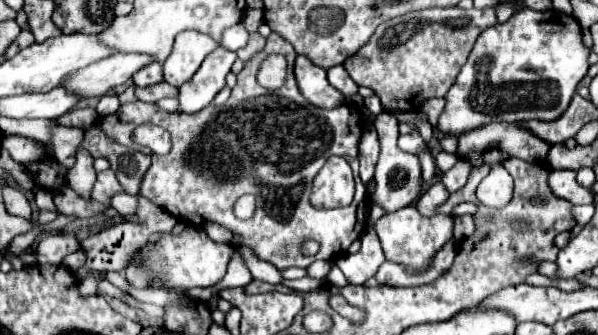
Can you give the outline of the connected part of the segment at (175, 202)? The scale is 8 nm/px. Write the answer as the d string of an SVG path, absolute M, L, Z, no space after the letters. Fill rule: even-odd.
M271 33L265 49L247 61L237 75L237 85L223 107L207 105L201 111L187 115L167 113L153 103L135 101L123 103L117 113L103 117L99 123L109 139L125 147L135 147L151 157L151 167L141 181L141 197L181 221L205 229L211 239L235 247L253 247L259 259L273 263L277 269L309 267L317 259L333 261L333 257L347 253L349 245L361 237L367 225L367 189L359 177L355 177L355 199L349 207L315 209L309 203L311 183L327 157L339 155L347 159L347 163L357 159L357 143L363 123L357 109L351 109L349 105L331 111L309 105L309 101L297 91L293 77L295 57L297 53L291 43L277 33ZM271 53L287 57L287 81L275 91L259 87L257 83L261 61ZM141 123L159 125L171 135L171 151L167 155L153 155L151 149L139 147L131 141L133 129ZM245 193L257 197L257 209L251 219L237 219L233 205ZM303 239L319 241L319 253L303 257L299 253Z

